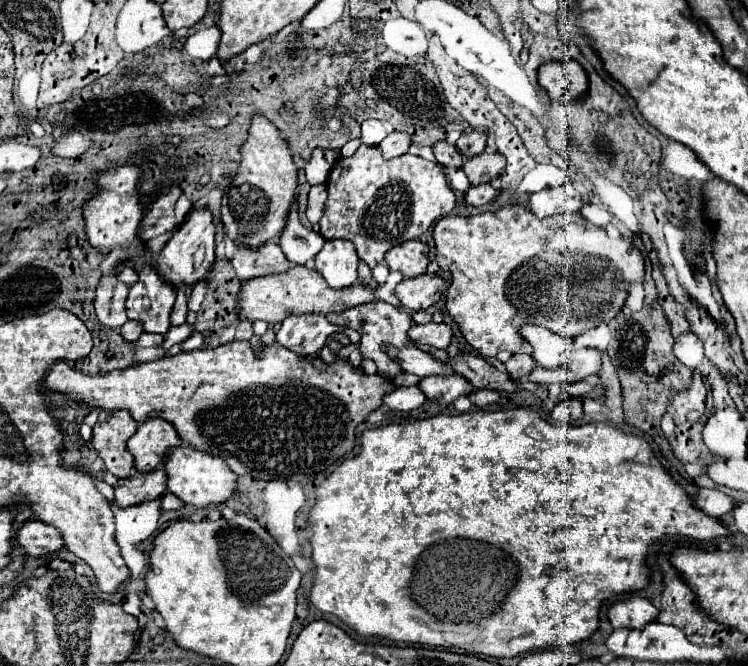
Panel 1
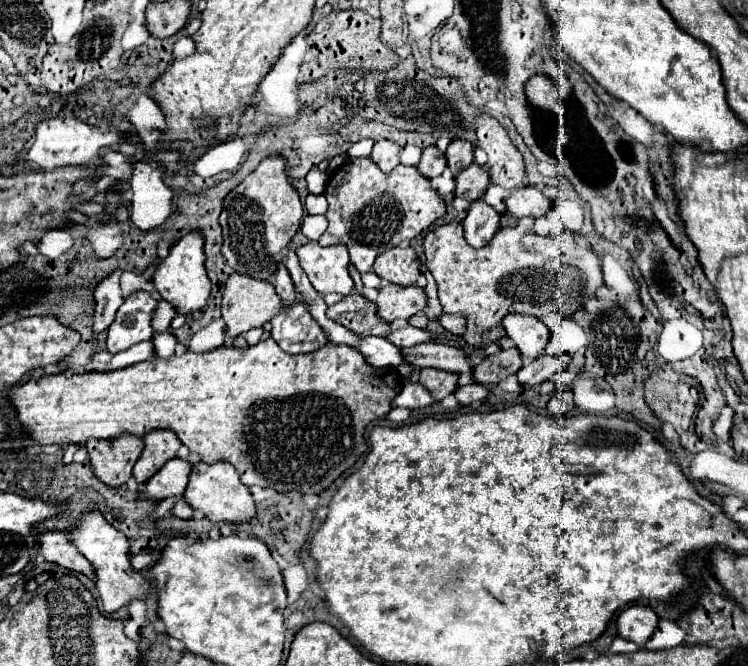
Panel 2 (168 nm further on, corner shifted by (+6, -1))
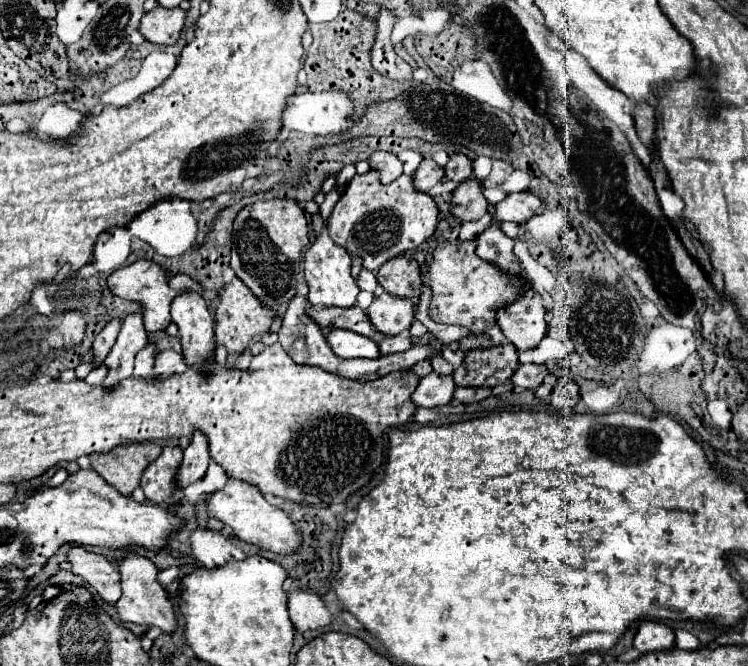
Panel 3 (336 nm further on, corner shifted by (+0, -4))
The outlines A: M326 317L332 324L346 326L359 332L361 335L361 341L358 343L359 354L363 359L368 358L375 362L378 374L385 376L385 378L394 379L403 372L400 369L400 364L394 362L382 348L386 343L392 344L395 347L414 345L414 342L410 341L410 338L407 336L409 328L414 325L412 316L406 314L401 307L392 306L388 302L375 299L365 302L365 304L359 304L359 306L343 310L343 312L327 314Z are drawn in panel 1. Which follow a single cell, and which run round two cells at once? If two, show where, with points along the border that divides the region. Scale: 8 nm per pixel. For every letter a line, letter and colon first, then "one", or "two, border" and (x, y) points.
A: one

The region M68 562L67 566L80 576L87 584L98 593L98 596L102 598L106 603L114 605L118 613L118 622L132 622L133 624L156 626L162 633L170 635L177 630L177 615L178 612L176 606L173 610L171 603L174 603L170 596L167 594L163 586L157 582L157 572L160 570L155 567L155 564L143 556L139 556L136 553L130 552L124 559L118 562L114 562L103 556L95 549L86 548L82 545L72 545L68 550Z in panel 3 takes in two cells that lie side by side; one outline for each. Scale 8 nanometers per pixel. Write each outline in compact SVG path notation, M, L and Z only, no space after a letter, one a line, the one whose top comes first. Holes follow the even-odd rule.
M72 545L68 551L69 569L91 585L102 600L114 605L121 599L121 577L117 562L82 545Z
M130 552L124 559L117 562L117 569L120 572L120 583L122 588L121 599L114 604L118 613L118 622L132 622L133 624L156 626L162 633L170 635L177 630L176 606L173 610L171 603L174 603L163 586L157 582L157 572L160 570L155 564L143 556Z

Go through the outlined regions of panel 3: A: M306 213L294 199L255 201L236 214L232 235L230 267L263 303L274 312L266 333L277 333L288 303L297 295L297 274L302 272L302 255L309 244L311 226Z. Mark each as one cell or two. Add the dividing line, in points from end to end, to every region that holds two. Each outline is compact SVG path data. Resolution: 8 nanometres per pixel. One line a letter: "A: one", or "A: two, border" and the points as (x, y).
A: one

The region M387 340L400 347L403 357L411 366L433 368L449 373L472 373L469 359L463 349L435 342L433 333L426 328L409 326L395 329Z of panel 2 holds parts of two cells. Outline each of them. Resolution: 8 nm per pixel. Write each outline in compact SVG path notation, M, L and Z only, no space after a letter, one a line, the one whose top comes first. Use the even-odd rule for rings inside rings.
M411 324L395 329L386 338L397 347L400 347L401 350L407 347L416 347L416 345L421 345L421 343L435 342L433 333L429 329L412 327Z
M421 343L416 347L402 350L403 357L411 366L420 369L433 368L449 371L449 373L472 373L469 359L463 349L442 345L442 343Z

